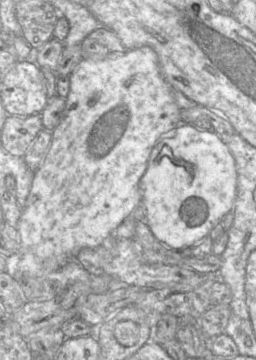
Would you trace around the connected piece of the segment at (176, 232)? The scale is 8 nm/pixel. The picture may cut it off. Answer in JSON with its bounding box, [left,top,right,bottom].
[140,123,237,250]

